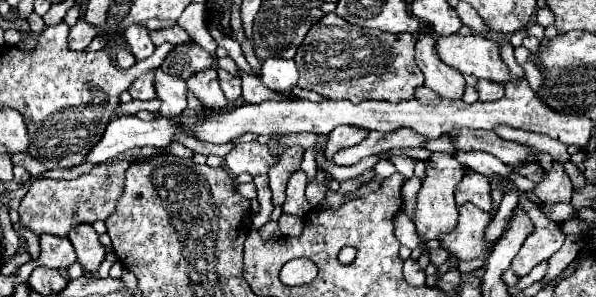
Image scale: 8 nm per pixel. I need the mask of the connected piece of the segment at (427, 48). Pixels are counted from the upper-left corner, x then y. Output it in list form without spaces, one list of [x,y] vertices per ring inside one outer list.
[[[419,21],[421,29],[417,35],[415,45],[415,61],[419,69],[425,75],[425,85],[447,99],[461,99],[465,89],[465,79],[457,69],[451,69],[449,65],[443,65],[439,61],[439,55],[435,53],[435,35],[427,33],[431,29],[427,23]]]

